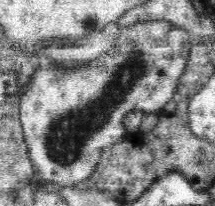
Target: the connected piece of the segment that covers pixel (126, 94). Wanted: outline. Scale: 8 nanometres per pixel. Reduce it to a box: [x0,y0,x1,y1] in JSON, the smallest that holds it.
[19,19,192,188]

